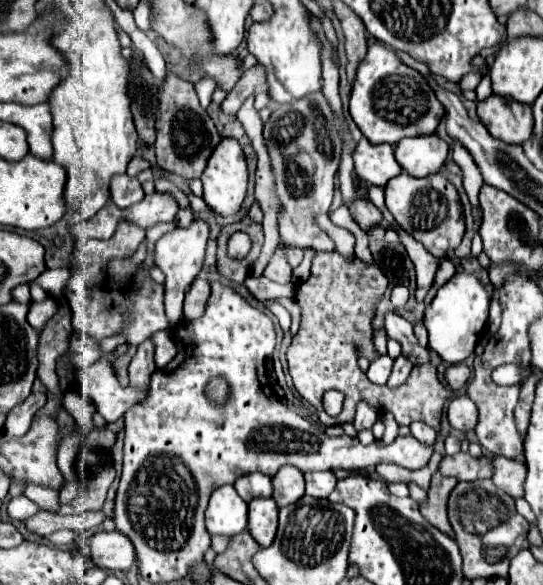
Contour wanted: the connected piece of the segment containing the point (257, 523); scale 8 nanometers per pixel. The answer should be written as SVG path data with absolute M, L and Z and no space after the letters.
M258 498L248 504L248 530L266 548L272 544L278 526L278 506L272 498Z

